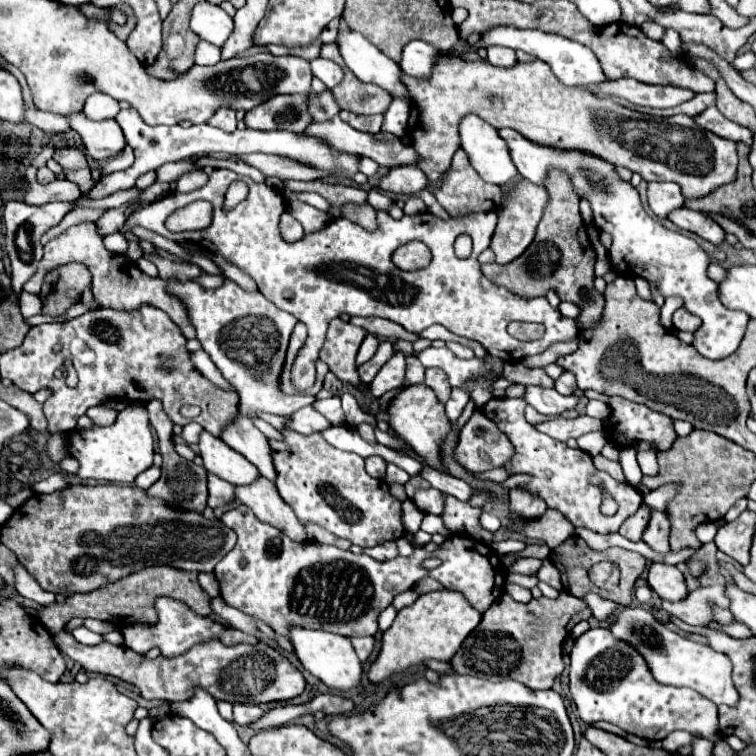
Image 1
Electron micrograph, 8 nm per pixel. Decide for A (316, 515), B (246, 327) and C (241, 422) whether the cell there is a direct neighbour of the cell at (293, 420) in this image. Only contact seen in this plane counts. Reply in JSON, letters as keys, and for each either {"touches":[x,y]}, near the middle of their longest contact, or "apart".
{"A":{"touches":[302,433]},"B":{"touches":[298,409]},"C":"apart"}

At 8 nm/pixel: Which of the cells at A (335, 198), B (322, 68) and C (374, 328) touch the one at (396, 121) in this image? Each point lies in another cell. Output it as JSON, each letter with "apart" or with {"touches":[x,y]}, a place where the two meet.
{"A":"apart","B":"apart","C":"apart"}

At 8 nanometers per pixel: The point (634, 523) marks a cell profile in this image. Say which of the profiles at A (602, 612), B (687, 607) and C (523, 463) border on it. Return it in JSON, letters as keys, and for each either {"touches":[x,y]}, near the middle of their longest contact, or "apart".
{"A":"apart","B":"apart","C":{"touches":[629,516]}}

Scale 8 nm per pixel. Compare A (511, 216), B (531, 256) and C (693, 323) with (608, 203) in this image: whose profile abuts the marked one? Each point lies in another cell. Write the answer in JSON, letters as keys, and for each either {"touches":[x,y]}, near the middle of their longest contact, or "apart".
{"A":{"touches":[532,182]},"B":{"touches":[566,174]},"C":{"touches":[696,316]}}

